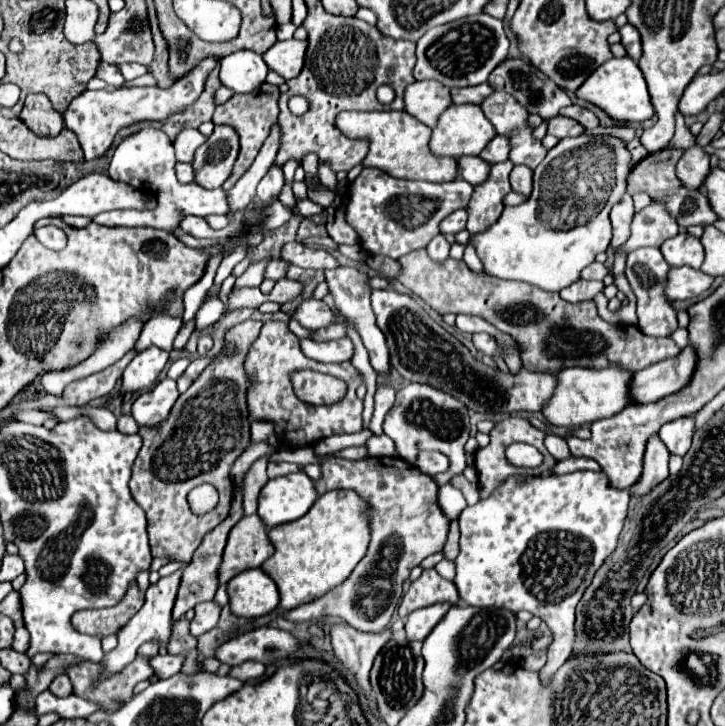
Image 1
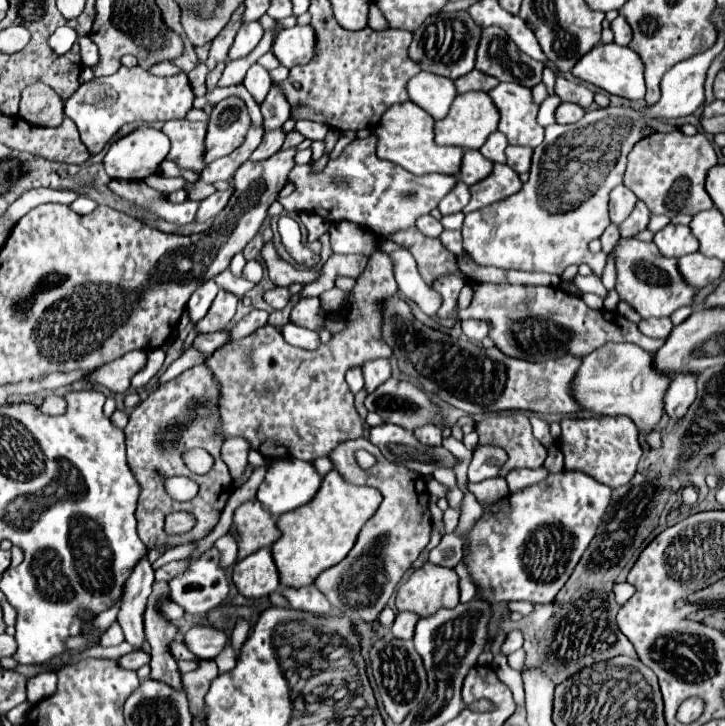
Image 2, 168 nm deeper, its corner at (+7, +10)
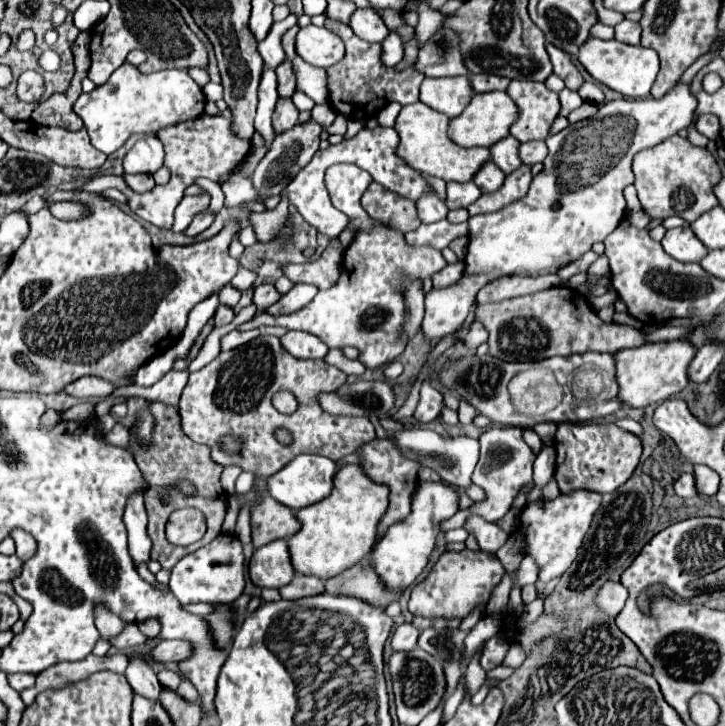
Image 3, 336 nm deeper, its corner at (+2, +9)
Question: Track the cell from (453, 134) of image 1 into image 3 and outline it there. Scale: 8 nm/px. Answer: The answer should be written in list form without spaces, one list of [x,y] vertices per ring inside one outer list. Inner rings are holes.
[[[492,91],[492,93],[476,93],[470,105],[464,109],[462,115],[450,119],[448,137],[462,145],[462,147],[490,147],[496,141],[510,135],[510,125],[518,119],[516,103],[506,95],[506,91]]]

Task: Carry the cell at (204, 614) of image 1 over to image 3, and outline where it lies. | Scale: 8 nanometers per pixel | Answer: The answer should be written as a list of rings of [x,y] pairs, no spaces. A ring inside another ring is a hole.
[[[220,533],[212,543],[200,547],[194,553],[184,555],[184,559],[180,559],[172,571],[170,571],[170,591],[176,595],[176,599],[186,605],[186,603],[232,603],[236,601],[242,591],[244,591],[244,553],[242,553],[242,543],[238,541],[236,535],[228,535],[228,533]]]

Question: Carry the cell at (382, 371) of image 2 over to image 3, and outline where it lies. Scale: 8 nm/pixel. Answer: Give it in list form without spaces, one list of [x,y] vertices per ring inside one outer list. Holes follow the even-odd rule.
[[[336,165],[326,171],[326,187],[336,209],[350,217],[346,229],[354,233],[352,243],[344,249],[340,279],[290,315],[270,315],[262,311],[254,319],[238,325],[238,331],[258,329],[260,325],[280,325],[286,329],[306,331],[316,335],[329,348],[356,347],[360,351],[360,361],[370,369],[380,369],[394,361],[410,341],[402,335],[406,323],[406,303],[404,303],[404,283],[430,279],[436,271],[446,267],[446,259],[434,247],[412,247],[406,243],[404,233],[382,225],[372,219],[360,205],[360,197],[370,185],[370,175],[356,165]]]

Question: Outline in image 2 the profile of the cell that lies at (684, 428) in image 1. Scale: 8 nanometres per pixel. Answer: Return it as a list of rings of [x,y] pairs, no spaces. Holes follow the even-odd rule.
[[[679,374],[673,378],[667,394],[665,394],[665,414],[671,420],[681,420],[687,414],[687,408],[693,404],[695,400],[695,376],[691,374]]]

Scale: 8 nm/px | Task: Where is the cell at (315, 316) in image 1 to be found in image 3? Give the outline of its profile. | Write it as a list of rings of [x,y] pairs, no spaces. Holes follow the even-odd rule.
[[[262,283],[262,285],[256,285],[256,287],[254,287],[252,303],[254,303],[260,311],[264,311],[264,309],[268,309],[272,303],[276,303],[278,297],[280,297],[280,295],[278,295],[278,291],[274,289],[274,285]]]

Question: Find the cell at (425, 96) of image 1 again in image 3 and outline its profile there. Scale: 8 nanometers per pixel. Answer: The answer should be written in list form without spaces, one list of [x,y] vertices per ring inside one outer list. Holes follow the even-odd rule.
[[[466,75],[444,77],[444,79],[424,79],[420,87],[420,101],[424,105],[446,113],[448,117],[458,117],[472,99],[472,85]]]

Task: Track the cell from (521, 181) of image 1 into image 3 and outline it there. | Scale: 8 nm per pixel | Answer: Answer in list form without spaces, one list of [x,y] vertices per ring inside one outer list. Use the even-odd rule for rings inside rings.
[[[528,141],[528,143],[520,145],[522,163],[528,163],[528,165],[542,163],[546,159],[546,155],[548,155],[548,149],[546,149],[544,141]]]

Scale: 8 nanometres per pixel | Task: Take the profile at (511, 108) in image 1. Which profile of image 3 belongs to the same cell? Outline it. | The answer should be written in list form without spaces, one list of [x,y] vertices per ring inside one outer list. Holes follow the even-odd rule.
[[[514,79],[508,87],[508,95],[520,109],[518,121],[510,127],[510,135],[520,143],[546,139],[548,129],[560,111],[558,93],[550,91],[544,83],[538,81]]]

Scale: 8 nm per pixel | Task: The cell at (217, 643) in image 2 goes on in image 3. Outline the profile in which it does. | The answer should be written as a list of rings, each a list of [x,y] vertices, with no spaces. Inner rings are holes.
[[[160,641],[152,651],[150,659],[156,663],[168,663],[168,661],[182,661],[190,655],[190,643],[184,641]]]

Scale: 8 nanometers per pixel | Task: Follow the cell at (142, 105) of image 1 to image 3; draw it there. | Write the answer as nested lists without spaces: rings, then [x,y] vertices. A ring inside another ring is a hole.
[[[124,63],[112,73],[108,83],[96,87],[92,93],[82,93],[74,111],[82,117],[92,145],[110,155],[120,149],[134,133],[158,133],[164,127],[190,121],[204,113],[206,97],[202,87],[190,81],[188,69],[164,69],[142,75],[134,65]]]

